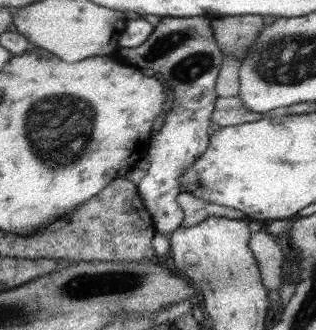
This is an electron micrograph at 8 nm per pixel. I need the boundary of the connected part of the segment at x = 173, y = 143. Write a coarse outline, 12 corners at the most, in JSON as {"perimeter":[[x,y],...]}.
{"perimeter":[[205,16],[163,17],[123,63],[173,92],[144,151],[156,232],[184,221],[179,178],[209,148],[224,60]]}

